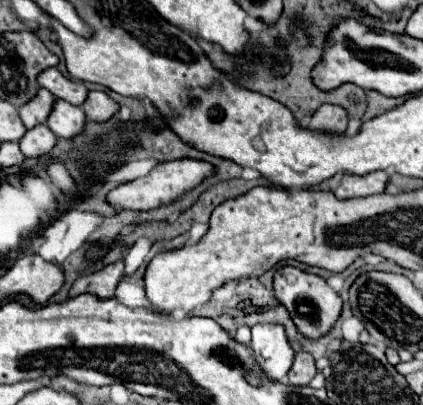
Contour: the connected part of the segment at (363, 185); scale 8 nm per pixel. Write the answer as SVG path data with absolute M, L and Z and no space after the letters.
M372 172L364 176L350 176L342 174L340 184L336 186L334 194L336 198L358 198L358 196L372 196L384 192L384 186L388 182L388 172Z

